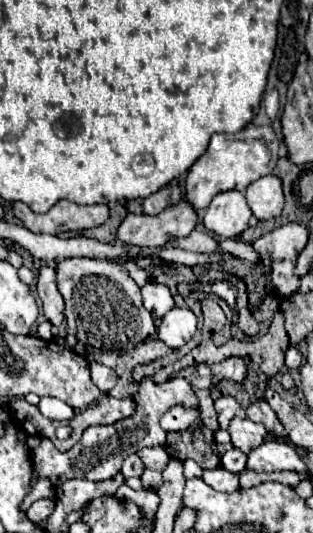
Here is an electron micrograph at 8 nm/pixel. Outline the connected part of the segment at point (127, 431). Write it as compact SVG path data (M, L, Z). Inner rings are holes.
M148 377L142 379L140 389L134 397L134 403L136 403L136 409L134 409L132 417L126 417L124 421L116 421L116 425L92 425L92 427L88 427L84 431L82 439L68 451L58 451L50 439L42 439L38 449L32 451L34 475L38 479L42 479L42 477L50 479L50 483L54 487L60 487L64 481L76 479L76 477L90 479L90 481L110 479L120 471L122 461L128 455L138 453L142 447L164 445L166 431L160 427L160 417L168 409L172 409L174 405L184 405L188 409L198 407L196 393L192 391L190 383L182 377L172 377L162 385L152 383L152 379L148 379Z

